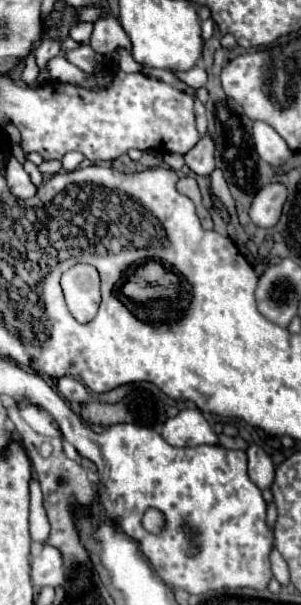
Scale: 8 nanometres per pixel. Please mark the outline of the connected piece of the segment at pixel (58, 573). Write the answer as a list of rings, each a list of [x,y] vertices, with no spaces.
[[[50,545],[40,547],[38,551],[32,553],[30,557],[30,581],[34,585],[34,589],[42,589],[42,587],[62,587],[66,581],[66,573],[64,573],[64,563],[60,553],[56,553],[56,549],[52,549]]]

